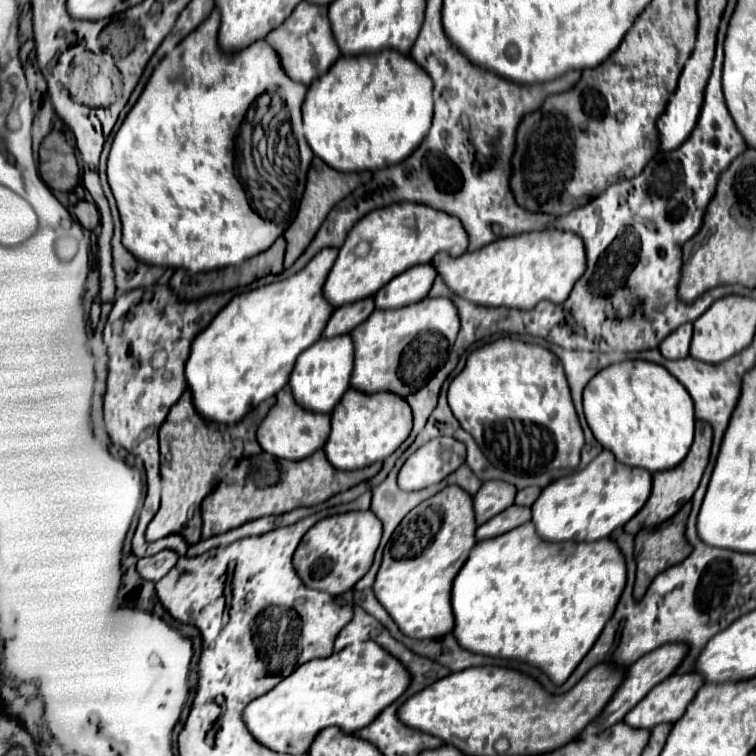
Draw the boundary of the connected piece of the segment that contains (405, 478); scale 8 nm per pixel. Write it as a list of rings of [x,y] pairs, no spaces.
[[[439,437],[417,449],[399,471],[403,491],[419,491],[443,481],[465,463],[465,445],[455,437]]]

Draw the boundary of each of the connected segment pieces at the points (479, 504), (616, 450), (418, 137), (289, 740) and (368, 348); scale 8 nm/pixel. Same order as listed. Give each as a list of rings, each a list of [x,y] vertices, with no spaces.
[[[485,481],[477,495],[473,497],[477,525],[487,523],[495,515],[511,507],[515,503],[515,493],[517,489],[505,481]]]
[[[623,361],[599,371],[599,375],[595,375],[583,391],[583,411],[595,439],[603,449],[609,449],[619,463],[643,467],[651,473],[677,467],[687,457],[695,437],[695,411],[691,397],[683,391],[683,387],[679,387],[679,383],[675,383],[675,377],[671,377],[669,371],[651,361]]]
[[[397,51],[339,57],[331,71],[315,81],[303,103],[303,131],[309,147],[337,171],[373,171],[401,163],[425,139],[433,117],[433,83],[425,71]]]
[[[361,641],[327,659],[301,665],[269,693],[251,701],[243,711],[243,723],[263,747],[287,755],[303,755],[321,729],[339,727],[351,735],[367,727],[367,723],[403,695],[407,687],[407,669],[387,651],[375,647],[375,643]]]
[[[425,297],[423,301],[401,307],[401,309],[391,309],[391,311],[375,309],[367,321],[363,321],[359,327],[355,327],[355,331],[351,331],[351,339],[355,345],[355,365],[351,373],[351,387],[367,395],[373,395],[379,391],[389,391],[401,397],[411,395],[413,389],[399,379],[397,367],[399,367],[403,349],[421,331],[441,333],[447,339],[447,345],[453,345],[459,333],[459,317],[457,317],[455,305],[445,297],[437,297],[437,299]]]

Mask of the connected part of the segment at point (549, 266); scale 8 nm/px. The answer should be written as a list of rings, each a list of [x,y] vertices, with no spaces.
[[[545,229],[499,239],[475,253],[463,253],[461,257],[439,253],[433,259],[433,267],[443,277],[445,285],[469,303],[529,311],[543,299],[563,303],[569,297],[573,285],[585,273],[585,247],[575,233]]]

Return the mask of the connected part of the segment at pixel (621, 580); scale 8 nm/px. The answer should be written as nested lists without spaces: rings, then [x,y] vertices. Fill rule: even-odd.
[[[529,521],[515,531],[479,541],[473,547],[467,563],[453,581],[453,635],[471,653],[529,663],[541,669],[555,685],[563,685],[613,615],[625,587],[625,577],[625,557],[615,541],[547,543],[535,533],[535,525]]]

